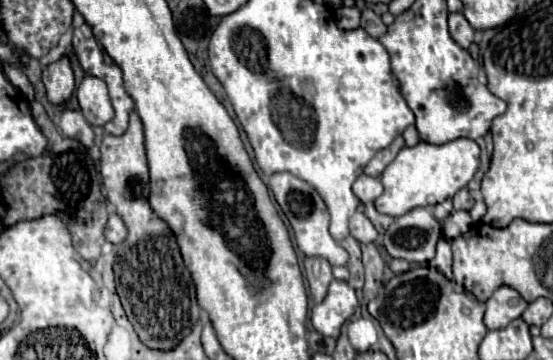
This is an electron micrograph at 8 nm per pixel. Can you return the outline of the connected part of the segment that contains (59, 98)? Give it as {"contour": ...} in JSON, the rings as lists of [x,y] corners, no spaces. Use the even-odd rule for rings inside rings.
{"contour":[[[60,58],[58,62],[46,66],[42,80],[44,80],[46,92],[48,92],[48,100],[52,104],[62,106],[70,100],[70,96],[74,92],[74,74],[72,74],[68,58]]]}

